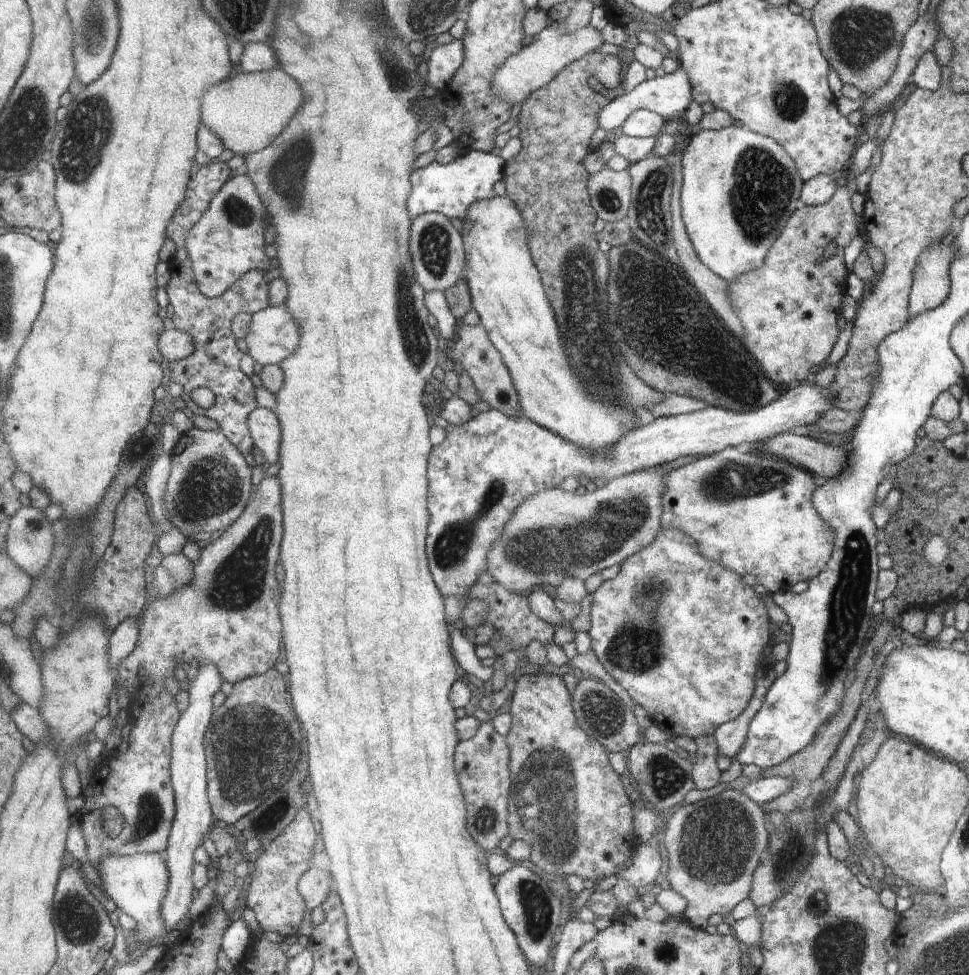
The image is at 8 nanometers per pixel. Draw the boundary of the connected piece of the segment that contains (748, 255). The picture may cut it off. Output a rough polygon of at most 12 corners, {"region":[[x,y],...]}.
{"region":[[745,127],[701,129],[681,216],[728,282],[804,206],[794,160]]}

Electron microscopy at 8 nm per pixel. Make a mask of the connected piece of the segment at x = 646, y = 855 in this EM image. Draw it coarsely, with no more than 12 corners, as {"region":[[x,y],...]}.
{"region":[[642,843],[619,880],[645,891],[661,874],[658,848]]}

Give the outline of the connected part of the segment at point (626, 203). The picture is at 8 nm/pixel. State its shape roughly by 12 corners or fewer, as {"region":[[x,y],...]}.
{"region":[[604,166],[588,180],[591,206],[605,223],[631,208],[627,170]]}

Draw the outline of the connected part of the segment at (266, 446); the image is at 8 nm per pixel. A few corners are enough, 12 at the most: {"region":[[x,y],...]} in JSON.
{"region":[[256,408],[248,418],[254,448],[278,462],[283,441],[279,416]]}

